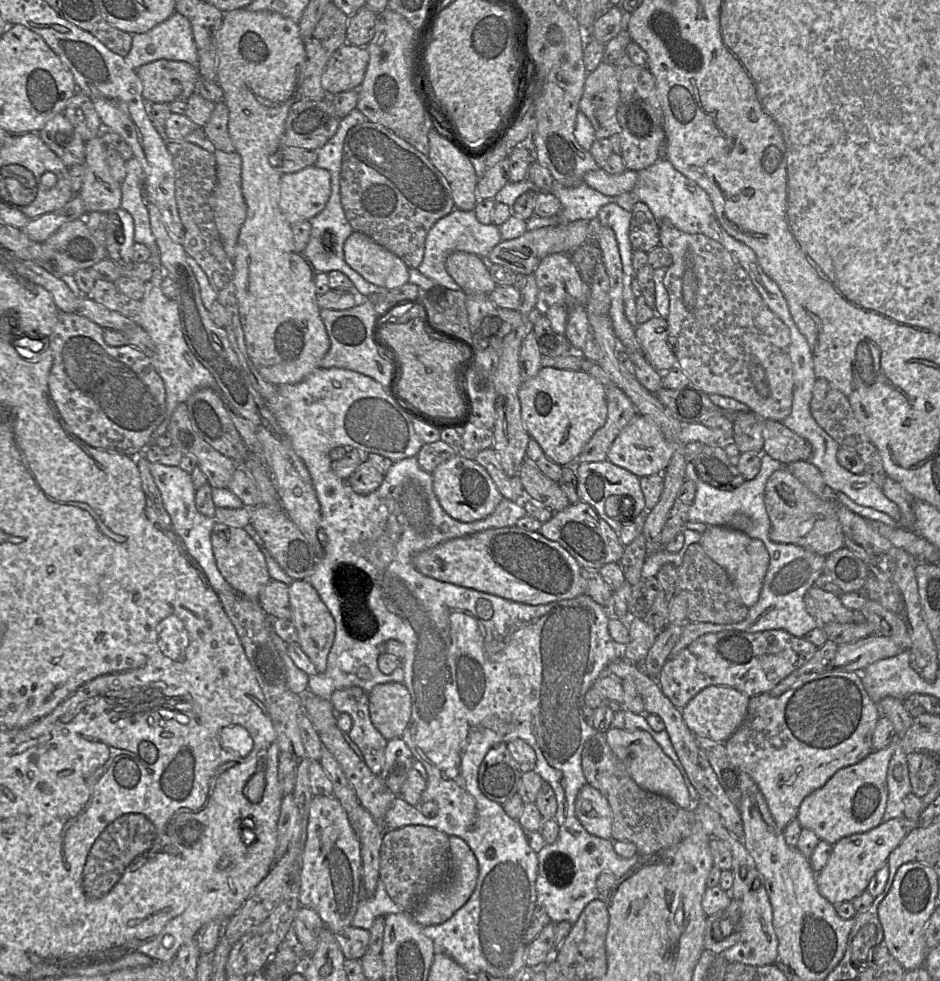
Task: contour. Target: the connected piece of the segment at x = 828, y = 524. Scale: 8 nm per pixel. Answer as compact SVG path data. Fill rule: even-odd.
M785 466L768 478L764 503L771 523L769 536L772 541L798 545L822 556L844 547L844 535L835 503L813 494Z

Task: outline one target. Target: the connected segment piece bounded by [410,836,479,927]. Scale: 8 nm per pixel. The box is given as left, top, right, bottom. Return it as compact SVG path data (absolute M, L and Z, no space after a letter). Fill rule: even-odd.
M449 836L449 845L452 864L450 879L445 884L431 890L410 914L422 927L445 923L467 903L476 888L479 865L475 854L468 844L457 836Z

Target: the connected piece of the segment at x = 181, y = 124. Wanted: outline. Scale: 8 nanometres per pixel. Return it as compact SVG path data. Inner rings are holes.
M171 113L164 128L168 140L194 143L210 153L216 151L206 136L204 127L194 123L186 115Z

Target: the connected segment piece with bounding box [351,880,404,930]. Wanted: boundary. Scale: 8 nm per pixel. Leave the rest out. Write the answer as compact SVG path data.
M379 880L374 895L359 901L351 925L370 930L376 918L402 912L401 907L390 898L384 882Z

